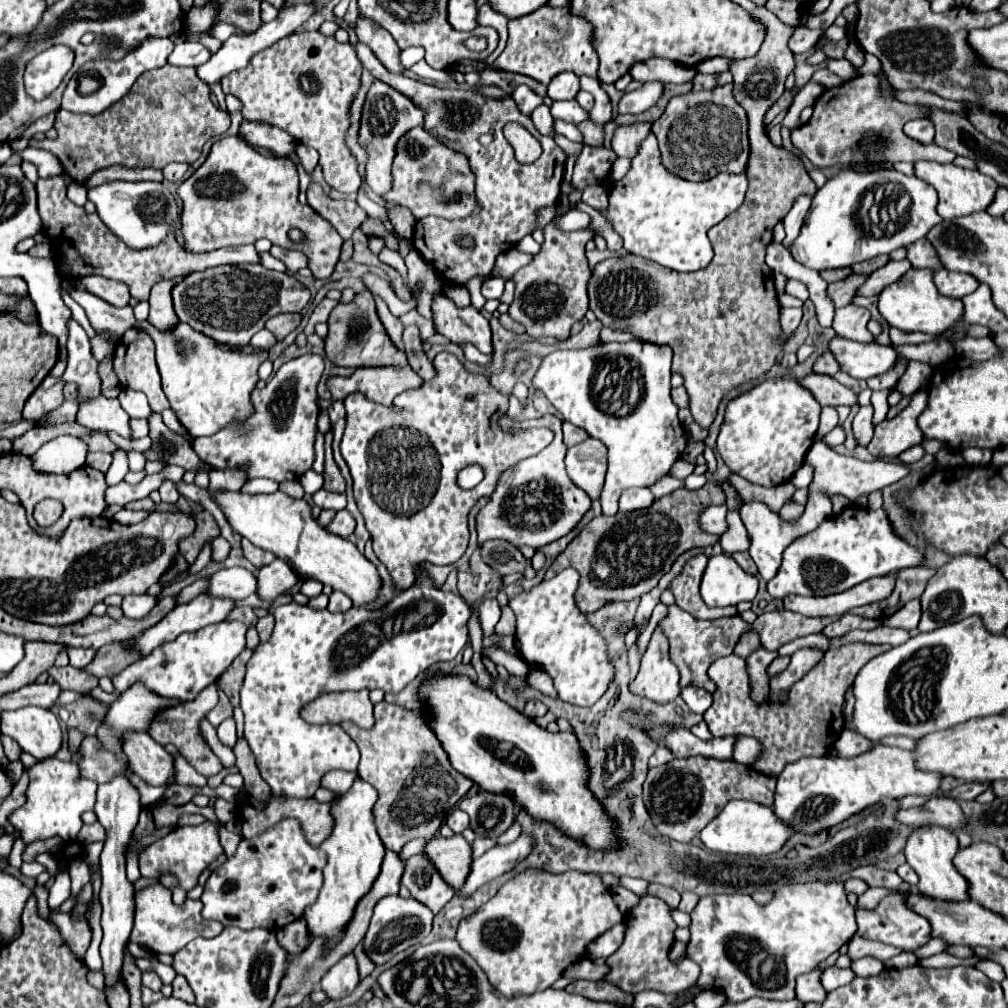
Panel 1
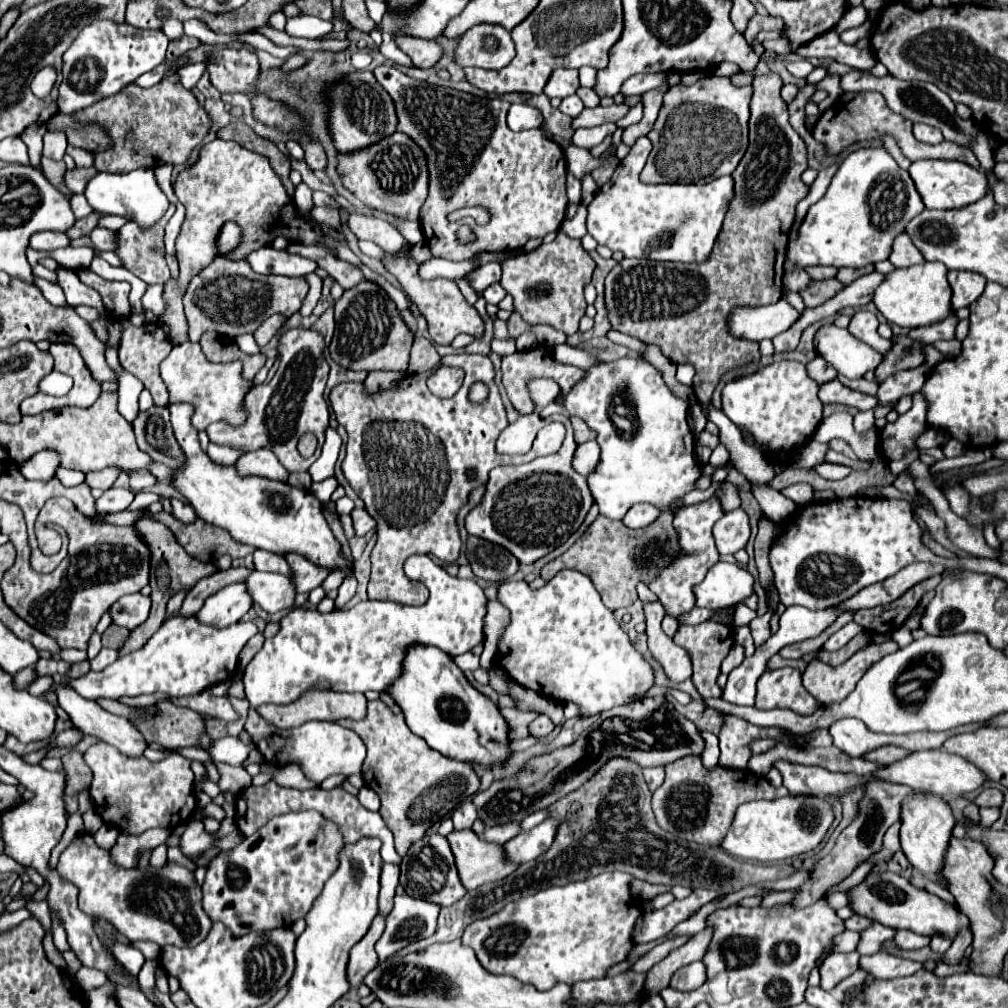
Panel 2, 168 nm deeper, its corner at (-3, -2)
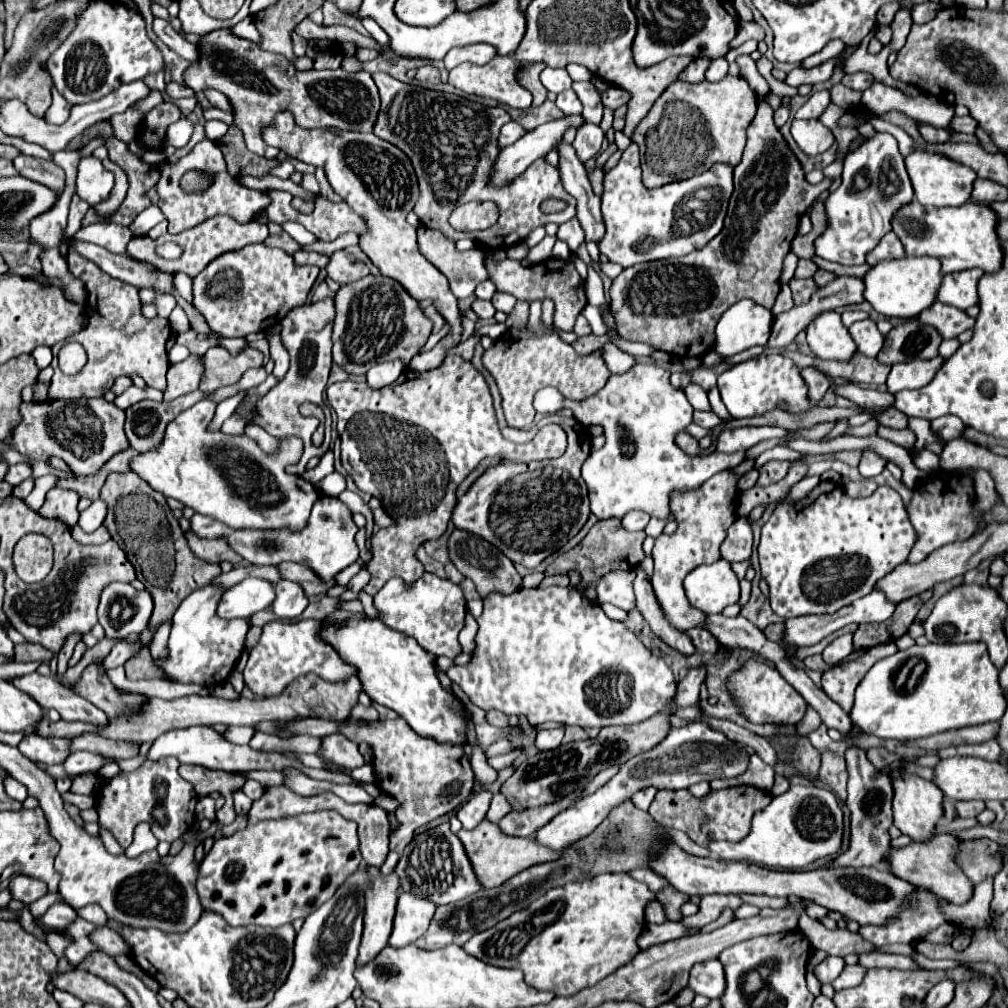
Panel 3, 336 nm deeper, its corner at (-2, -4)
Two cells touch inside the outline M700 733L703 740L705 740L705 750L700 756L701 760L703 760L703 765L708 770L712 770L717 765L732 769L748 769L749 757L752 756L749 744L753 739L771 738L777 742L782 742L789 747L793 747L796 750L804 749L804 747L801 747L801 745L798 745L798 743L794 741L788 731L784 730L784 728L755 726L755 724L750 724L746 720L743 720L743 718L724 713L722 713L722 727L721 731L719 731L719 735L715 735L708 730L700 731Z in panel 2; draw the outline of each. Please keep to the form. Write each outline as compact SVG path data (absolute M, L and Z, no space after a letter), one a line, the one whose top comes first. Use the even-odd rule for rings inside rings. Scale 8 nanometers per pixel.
M722 713L722 727L719 731L719 765L732 769L748 769L749 757L752 756L749 744L753 739L771 738L777 742L803 750L787 730L777 727L760 727L750 724L743 718Z
M708 730L700 731L700 733L703 740L705 740L705 750L700 754L701 760L703 760L702 763L705 768L712 770L715 766L719 765L718 760L719 756L721 756L718 735Z

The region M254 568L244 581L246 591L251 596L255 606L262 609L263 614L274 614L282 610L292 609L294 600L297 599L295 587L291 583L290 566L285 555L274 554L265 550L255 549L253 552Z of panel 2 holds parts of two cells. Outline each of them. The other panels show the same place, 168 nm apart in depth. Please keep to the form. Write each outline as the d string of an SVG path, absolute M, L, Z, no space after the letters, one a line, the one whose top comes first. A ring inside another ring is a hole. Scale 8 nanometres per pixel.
M255 549L253 552L254 570L279 573L290 577L291 571L285 555L274 554L265 550Z
M253 569L244 584L254 605L260 607L263 614L271 615L295 606L298 595L288 576Z

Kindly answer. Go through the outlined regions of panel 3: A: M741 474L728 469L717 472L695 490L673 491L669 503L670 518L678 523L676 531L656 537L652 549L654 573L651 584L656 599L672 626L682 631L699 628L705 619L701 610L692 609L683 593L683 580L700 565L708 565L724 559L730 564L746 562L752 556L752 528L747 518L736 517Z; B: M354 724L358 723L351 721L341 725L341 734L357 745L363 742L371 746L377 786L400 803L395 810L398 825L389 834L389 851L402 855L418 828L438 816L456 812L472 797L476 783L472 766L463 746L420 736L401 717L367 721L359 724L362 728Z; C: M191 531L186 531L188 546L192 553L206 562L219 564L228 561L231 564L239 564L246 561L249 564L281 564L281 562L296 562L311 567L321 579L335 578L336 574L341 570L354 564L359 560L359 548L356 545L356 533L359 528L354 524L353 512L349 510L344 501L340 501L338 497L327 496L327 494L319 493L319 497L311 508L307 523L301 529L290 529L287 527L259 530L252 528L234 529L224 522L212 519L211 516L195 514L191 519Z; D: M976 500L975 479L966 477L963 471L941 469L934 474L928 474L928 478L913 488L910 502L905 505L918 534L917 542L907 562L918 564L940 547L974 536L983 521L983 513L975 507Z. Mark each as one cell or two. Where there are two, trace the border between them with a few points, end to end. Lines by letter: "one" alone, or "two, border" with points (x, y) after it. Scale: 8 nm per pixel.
A: two, border (736, 517), (726, 529), (725, 537), (719, 545), (718, 551), (721, 558)
B: one
C: two, border (190, 531), (202, 537), (222, 538), (242, 559)
D: one

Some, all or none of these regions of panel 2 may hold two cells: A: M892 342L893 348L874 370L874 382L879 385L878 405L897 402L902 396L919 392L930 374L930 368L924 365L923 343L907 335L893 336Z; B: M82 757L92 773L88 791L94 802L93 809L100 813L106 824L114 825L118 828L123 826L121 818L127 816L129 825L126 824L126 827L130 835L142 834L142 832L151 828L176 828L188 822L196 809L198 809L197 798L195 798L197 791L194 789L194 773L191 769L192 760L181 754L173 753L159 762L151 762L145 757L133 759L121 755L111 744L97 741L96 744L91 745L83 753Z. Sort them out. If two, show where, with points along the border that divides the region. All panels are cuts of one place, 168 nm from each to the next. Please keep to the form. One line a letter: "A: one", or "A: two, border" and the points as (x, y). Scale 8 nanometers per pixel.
A: two, border (923, 364), (921, 363), (912, 369), (897, 371), (879, 385)
B: one

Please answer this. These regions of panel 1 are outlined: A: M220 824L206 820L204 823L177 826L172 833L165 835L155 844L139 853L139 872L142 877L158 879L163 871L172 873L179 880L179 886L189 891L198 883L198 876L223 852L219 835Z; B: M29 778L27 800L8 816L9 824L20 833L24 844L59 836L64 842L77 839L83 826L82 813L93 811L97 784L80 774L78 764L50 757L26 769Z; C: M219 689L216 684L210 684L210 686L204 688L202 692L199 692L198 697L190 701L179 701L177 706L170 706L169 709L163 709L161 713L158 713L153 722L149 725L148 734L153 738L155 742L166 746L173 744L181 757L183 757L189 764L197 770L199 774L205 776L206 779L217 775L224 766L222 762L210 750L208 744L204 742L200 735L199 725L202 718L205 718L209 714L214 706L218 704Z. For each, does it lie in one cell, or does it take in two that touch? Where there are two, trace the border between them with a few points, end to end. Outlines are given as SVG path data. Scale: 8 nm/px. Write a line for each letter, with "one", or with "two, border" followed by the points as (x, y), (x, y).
A: one
B: one
C: one

